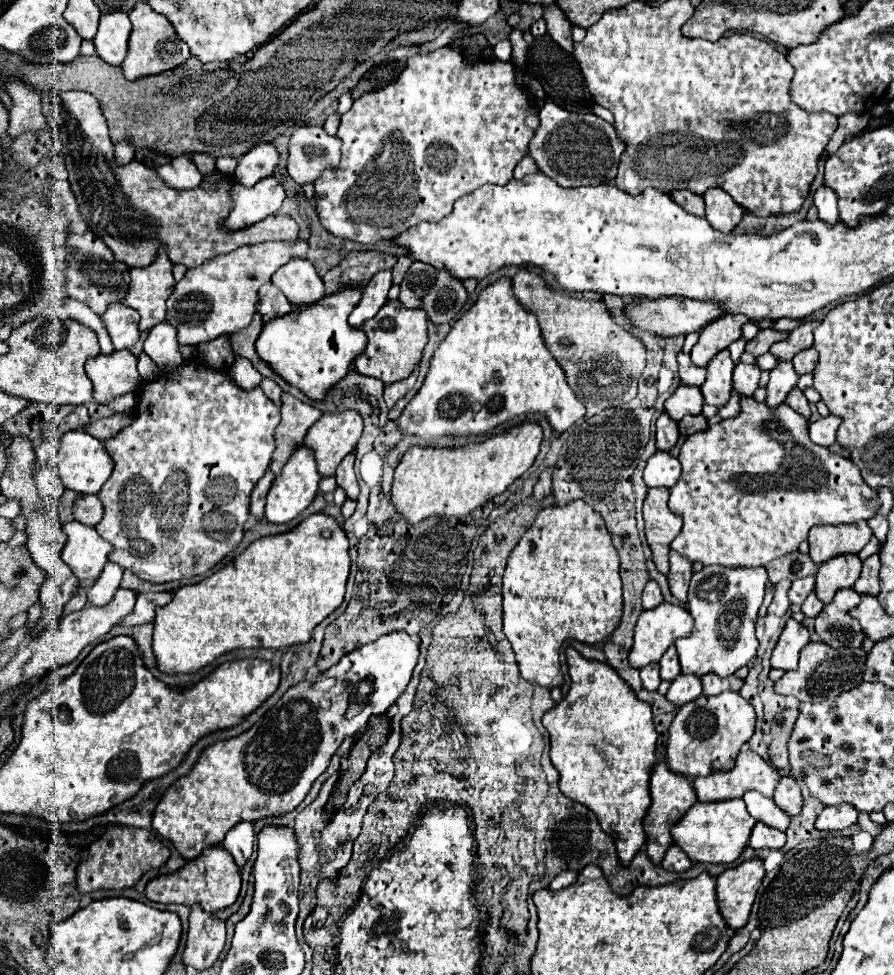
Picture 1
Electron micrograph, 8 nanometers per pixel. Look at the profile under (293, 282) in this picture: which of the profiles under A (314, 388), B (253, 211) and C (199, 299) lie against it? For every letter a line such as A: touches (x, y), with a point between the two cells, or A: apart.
A: touches (311, 304)
B: apart
C: touches (285, 263)

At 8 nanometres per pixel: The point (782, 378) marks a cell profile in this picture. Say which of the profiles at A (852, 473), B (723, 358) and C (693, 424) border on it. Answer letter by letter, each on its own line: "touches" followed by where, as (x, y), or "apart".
A: touches (772, 407)
B: apart
C: apart

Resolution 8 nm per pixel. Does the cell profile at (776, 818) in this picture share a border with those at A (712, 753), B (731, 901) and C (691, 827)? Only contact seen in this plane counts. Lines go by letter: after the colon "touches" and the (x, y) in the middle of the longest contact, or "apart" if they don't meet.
A: apart
B: apart
C: touches (748, 811)

